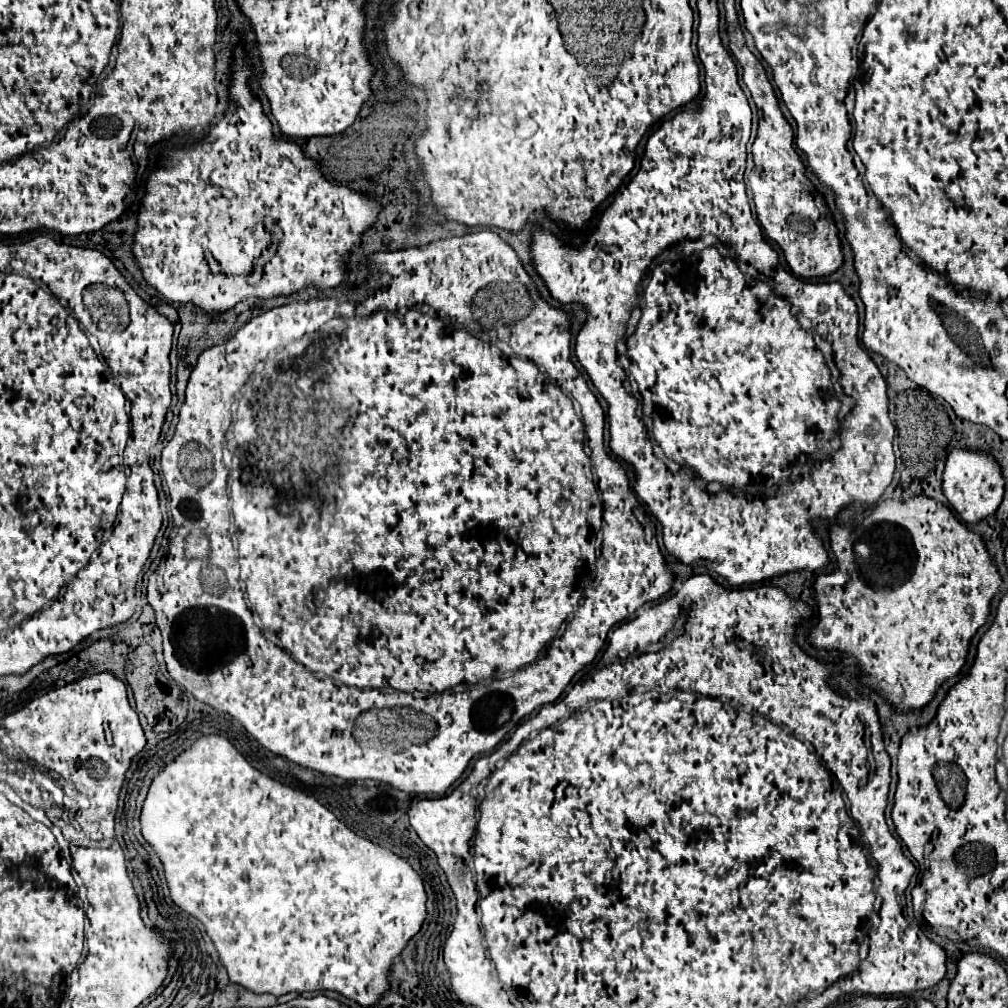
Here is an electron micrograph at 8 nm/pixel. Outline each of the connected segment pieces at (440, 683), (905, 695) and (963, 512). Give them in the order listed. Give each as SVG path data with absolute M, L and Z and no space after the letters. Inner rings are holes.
M481 231L481 233L467 233L467 235L463 235L463 237L451 237L451 239L441 239L441 241L435 241L435 243L429 243L429 245L425 245L425 247L421 247L421 249L419 249L419 247L409 247L409 249L401 249L401 251L393 251L393 253L377 253L377 255L373 255L373 257L371 257L371 259L369 259L369 263L371 263L371 269L373 269L373 275L371 275L371 277L369 277L369 283L367 283L367 289L361 289L361 291L347 291L347 293L345 293L345 295L339 295L339 297L335 297L335 299L311 299L311 301L293 301L293 303L289 303L289 305L283 305L283 307L275 307L275 309L269 309L269 311L267 311L267 313L263 313L263 315L259 315L259 317L255 317L255 319L251 319L251 321L249 321L249 323L247 323L247 325L245 325L245 327L243 327L243 329L239 329L239 331L237 331L237 332L236 332L236 333L235 333L235 334L234 334L234 335L233 335L233 336L232 336L232 337L231 337L231 339L228 339L228 340L227 340L227 343L223 343L223 345L213 345L213 346L212 346L212 347L209 347L209 349L207 349L207 351L203 351L203 353L201 353L201 355L199 355L199 361L197 361L197 365L195 365L195 369L193 369L193 371L191 371L191 377L189 377L189 383L187 383L187 393L185 393L185 395L187 395L187 397L185 397L185 403L183 403L183 407L181 407L181 411L179 411L179 421L177 421L177 427L175 427L175 435L173 435L173 439L171 439L171 441L169 441L169 443L167 443L167 445L165 445L165 449L163 449L163 453L161 453L161 471L163 471L163 477L165 477L165 481L167 481L167 487L169 487L169 497L171 497L171 515L173 515L173 527L175 527L175 533L177 533L177 535L173 535L173 541L171 541L171 545L169 545L169 551L167 551L167 555L165 555L165 561L161 561L161 563L159 563L159 567L157 567L157 571L155 571L155 573L153 573L153 575L151 575L151 579L149 579L149 585L147 585L147 597L149 597L149 603L151 603L151 607L153 607L153 609L155 609L155 617L157 617L157 625L159 625L159 629L161 629L161 635L163 635L163 653L165 653L165 663L167 663L167 671L169 671L169 675L171 675L171 677L173 677L173 679L175 679L175 681L177 681L177 683L179 683L179 685L181 685L181 687L185 687L185 691L189 691L189 693L191 693L191 695L193 695L193 697L195 697L195 699L197 699L197 701L201 701L201 703L205 703L205 705L211 705L211 707L213 707L213 709L217 709L217 711L225 711L225 713L229 713L229 715L231 715L231 717L235 717L235 719L237 719L237 721L239 721L239 723L241 723L241 725L243 725L243 727L245 727L245 729L247 729L247 731L249 731L249 733L251 733L251 735L253 735L253 737L255 737L255 739L257 739L257 741L259 741L259 743L261 743L261 745L263 745L263 747L265 747L265 749L269 749L269 751L273 751L273 753L275 753L275 755L281 755L281 757L287 757L287 759L289 759L289 761L295 761L295 763L297 763L297 765L301 765L301 767L309 767L309 769L315 769L315 771L319 771L319 773L325 773L325 775L335 775L335 777L341 777L341 779L377 779L377 781L387 781L387 783L389 783L389 785L393 785L393 787L397 787L397 789L401 789L401 791L407 791L407 793L415 793L415 795L429 795L429 793L435 793L435 795L443 795L443 793L445 793L445 791L447 791L447 789L449 789L449 787L451 787L451 785L453 785L453 783L455 783L455 781L457 781L457 779L459 779L459 777L461 777L461 775L463 775L463 771L465 771L465 769L467 769L467 763L469 763L469 761L471 761L471 759L473 759L473 757L475 757L475 755L477 755L477 753L489 753L489 751L493 751L493 749L495 749L495 747L497 747L497 743L501 743L501 741L503 741L503 737L505 737L505 735L507 735L507 733L509 733L509 731L511 731L511 719L513 719L513 727L517 727L517 725L519 725L519 723L521 723L521 721L523 721L523 719L525 719L525 715L527 715L527 713L533 713L533 711L535 711L535 709L537 709L537 707L541 707L541 705L545 705L545 703L553 703L553 701L555 701L555 699L557 699L557 697L559 697L559 695L561 695L561 693L563 693L563 689L565 689L565 687L567 687L567 685L569 685L569 681L571 681L571 679L573 679L573 675L575 675L575 673L577 673L577 671L579 671L579 669L581 669L581 667L585 667L585 665L587 665L587 663L591 663L591 661L593 661L593 659L595 659L595 655L597 655L597 651L599 651L599 649L601 649L601 647L603 647L603 643L605 643L605 637L607 637L607 633L609 633L609 629L611 629L611 627L613 627L613 625L615 625L615 623L619 623L619 621L623 621L623 619L629 619L629 617L631 617L631 615L633 615L633 613L635 613L635 611L637 611L637 609L639 609L639 607L641 607L641 605L645 605L645 603L649 603L649 601L657 601L657 599L659 599L659 597L661 597L661 595L665 595L665 593L667 593L667 591L669 591L669 589L671 589L671 581L673 581L673 573L671 573L671 571L669 571L669 569L667 569L667 565L665 565L665 559L663 559L663 555L661 555L661 551L659 551L659 545L657 545L657 539L649 539L649 537L647 537L647 531L645 531L645 525L641 525L641 523L639 523L639 521L637 521L637 517L635 517L635 507L637 507L637 499L635 499L635 495L633 495L633 491L631 491L631 487L629 487L629 481L627 481L627 475L625 475L625 471L623 471L623 469L621 469L621 465L619 465L619 463L617 463L617 461L615 461L615 459L613 459L613 457L609 457L609 455L607 455L607 453L605 453L605 447L603 447L603 417L605 417L605 413L603 413L603 409L601 409L601 405L599 405L599 401L597 401L597 399L595 399L595 395L593 395L593 393L591 393L591 389L589 389L589 387L587 387L587 383L585 383L585 379L583 379L583 375L581 375L581 373L579 373L579 369L577 369L577 367L575 367L575 365L573 365L573 363L571 363L571 351L569 351L569 349L571 349L571 331L569 331L569 317L567 317L567 313L565 313L565 311L561 311L561 309L555 309L555 307L551 307L551 305L549 305L549 303L545 303L545 301L543 301L543 299L541 299L541 297L539 297L539 293L537 293L537 289L535 289L535 285L533 285L533 281L531 281L531 277L529 277L529 275L527 275L527 273L525 273L525 269L523 269L523 265L521 265L521 261L519 261L519 257L517 257L517 253L515 253L515 251L513 251L513 249L511 249L511 247L509 247L509 245L507 245L507 243L505 243L505 241L503 241L503 239L501 239L501 237L499 237L499 235L497 235L497 233L495 233L495 231ZM375 281L379 281L379 283L377 283L377 285L381 285L381 287L383 287L383 289L377 289L377 291L373 291L373 289L369 289L369 285L375 285ZM475 295L481 295L481 299L483 299L483 303L477 303L477 307L475 307ZM433 311L435 311L435 313L439 313L439 317L447 317L447 321L449 321L449 325L447 325L447 323L445 323L445 321L439 321L439 319L435 319L435 313L433 313ZM473 333L475 333L475 335L483 335L483 337L485 337L485 339L487 339L487 337L497 337L497 339L499 339L499 341L505 341L505 343L509 343L509 345L511 345L511 349L513 349L513 353L519 353L519 357L527 357L527 359L529 359L529 361L527 361L527 359L519 359L519 357L517 357L517 355L505 355L505 353L503 353L503 351L501 351L501 349L499 349L499 347L497 347L497 345L485 345L485 341L481 341L481 339L479 339L479 337L475 337L475 335L473 335ZM279 357L281 357L281 377L283 377L283 379L285 379L285 389L287 389L287 391L281 391L281 403L279 403ZM531 361L535 361L535 365L539 365L539 369L543 369L543 371L545 371L545 373L549 373L549 375L551 375L551 377L553 377L553 379L555 379L555 381L557 381L557 383L559 383L559 385L561 385L561 387L563 387L563 391L565 391L565 393L571 393L571 397L573 397L573 399L575 399L575 401L577 401L577 403L579 403L579 407L581 407L581 417L583 417L583 422L582 422L582 420L581 420L581 418L580 418L580 417L577 417L577 413L576 413L576 412L575 412L575 409L574 409L574 405L573 405L573 401L571 401L571 399L569 399L569 397L567 397L567 395L565 395L565 393L563 393L563 391L561 391L561 389L559 389L559 387L557 387L557 385L555 385L555 383L551 383L551 379L549 379L549 377L547 377L547 375L545 375L545 373L541 373L541 371L539 371L539 369L537 369L537 367L535 367L535 365L533 365L533 363L531 363ZM277 405L279 405L279 409L281 409L281 411L279 411L279 419L281 419L281 423L279 423L279 433L277 433ZM585 438L586 438L586 439L587 439L587 443L589 443L589 447L591 447L591 449L590 449L590 450L591 450L591 453L590 453L590 455L585 455L585 451L584 451L584 445L585 445L585 444L584 444L584 442L585 442ZM593 476L594 476L594 478L595 478L595 483L596 483L596 485L597 485L597 487L598 487L598 491L599 491L599 494L600 494L600 496L601 496L601 499L602 499L602 500L603 500L603 524L602 524L602 527L601 527L601 501L599 501L599 497L597 497L597 501L595 501L595 485L593 485ZM195 529L207 529L207 533L209 533L209 539L211 539L211 553L209 553L209 557L207 557L207 559L205 559L205 561L185 561L185 555L181 555L181 549L183 549L183 539L185 539L185 537L187 537L187 535L189 535L189 533L191 533L191 531L195 531ZM593 569L595 569L595 570L594 570L594 571L595 571L595 572L594 572L594 573L595 573L595 579L593 579L593 583L591 583L591 593L587 593L587 595L585 595L585 601L583 601L583 605L579 605L579 601L581 601L581 597L583 597L583 589L585 589L585 583L587 583L587 581L589 581L589 575L591 575L591 573L593 573ZM573 611L575 611L575 615L573 615L573 619L569 619L569 621L567 621L567 627L565 627L565 633L563 633L563 637L559 637L559 639L555 639L555 641L553 641L553 643L551 643L551 645L549 645L549 647L547 647L547 643L549 643L549 641L551 641L551 639L553 639L553 637L555 637L555 633L557 633L557 629L559 629L559 627L561 627L561 623L563 623L563 621L565 621L565 619L567 619L567 617L569 617L569 613L573 613ZM545 647L547 647L547 651L545 651L545 657L543 657L543 659L539 659L539 661L535 661L535 659L537 659L537 657L539 657L539 653L541 653L541 651L543 651L543 649L545 649ZM317 671L323 671L323 673L327 673L327 675L331 675L331 677L333 677L333 679L337 679L337 681L333 681L333 679L319 679L319 677L317 677L317 675L315 675L315 673L317 673ZM507 671L515 671L515 673L513 673L513 675L511 675L511 677L507 677L507 679L499 679L499 681L491 681L491 683L487 683L487 685L483 685L483 687L479 687L479 685L475 685L475 687L471 687L471 689L467 689L467 691L455 691L455 689L449 689L449 691L445 691L445 689L447 689L447 687L455 687L455 685L459 685L459 683L475 683L475 681L477 681L477 683L479 683L479 681L487 681L487 679L493 679L493 677L499 677L499 673L507 673ZM413 689L419 689L419 691L427 691L427 693L435 693L435 695L427 695L427 697L413 697L413 695L411 695L411 691L413 691ZM365 711L369 711L369 727L361 727L361 729L357 729L357 727L355 727L355 721L357 721L357 717L359 717L359 715L361 715L361 713L365 713Z
M913 497L905 503L903 501L885 501L885 503L875 505L871 511L867 511L867 517L861 517L861 525L831 527L831 549L833 549L835 559L837 559L837 571L827 573L827 575L819 575L815 581L815 599L817 599L819 623L809 637L811 643L817 649L843 651L843 653L855 655L861 671L867 675L867 685L873 687L879 695L883 695L895 707L899 707L899 709L921 709L921 707L925 707L933 699L933 695L941 687L941 683L949 677L955 677L961 671L961 667L965 665L969 641L975 635L975 631L987 621L989 603L991 603L993 595L997 593L997 589L1001 587L1001 577L999 577L997 569L991 565L991 555L989 555L983 539L977 533L973 533L971 529L963 527L955 519L951 509L947 509L939 501L935 501L931 497ZM967 609L971 609L973 615L969 615Z
M955 449L947 457L945 471L943 471L943 493L961 521L977 523L993 515L1003 499L1003 487L1005 487L1005 481L1003 481L1001 469L991 455Z

